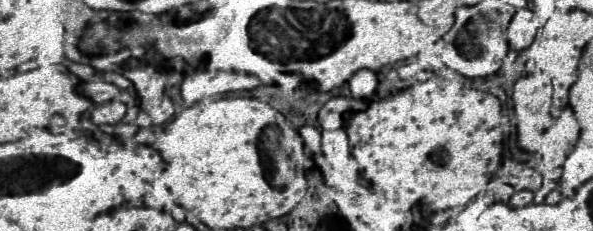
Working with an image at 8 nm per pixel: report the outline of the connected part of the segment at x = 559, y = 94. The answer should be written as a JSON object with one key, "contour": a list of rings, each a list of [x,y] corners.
{"contour":[[[553,89],[553,95],[551,95],[551,117],[553,117],[553,123],[555,119],[565,111],[565,109],[571,109],[569,106],[569,89]]]}

